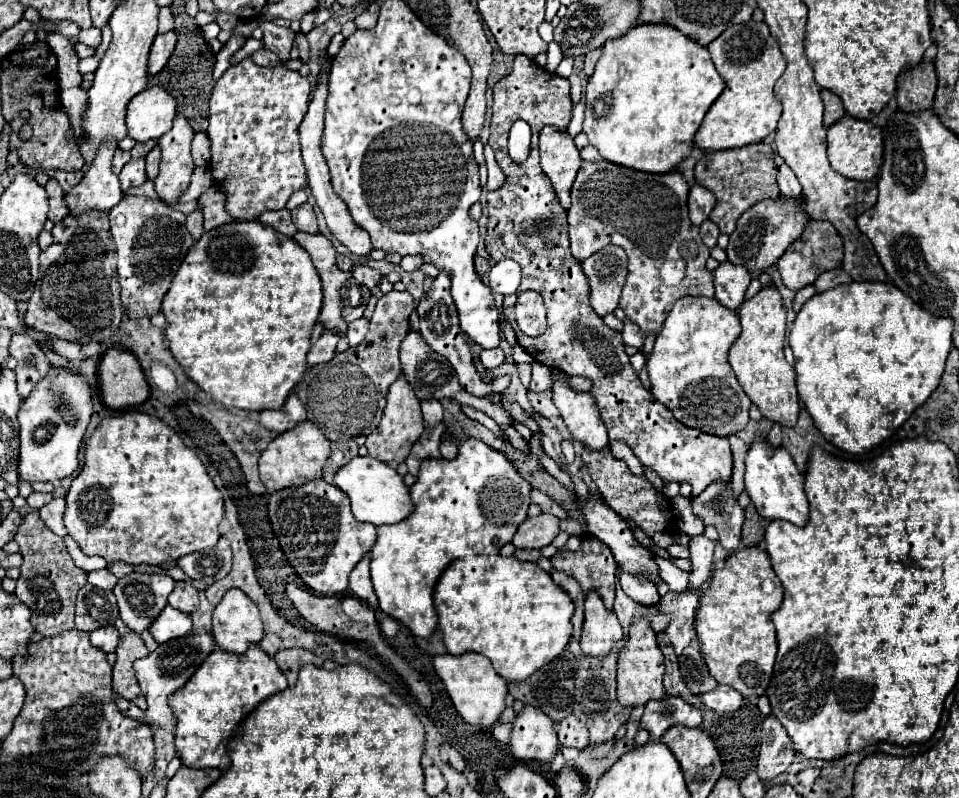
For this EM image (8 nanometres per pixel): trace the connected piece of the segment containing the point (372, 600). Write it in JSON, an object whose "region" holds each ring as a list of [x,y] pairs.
{"region":[[[366,554],[356,564],[356,568],[352,570],[352,574],[350,574],[350,590],[354,592],[356,598],[366,602],[370,608],[378,608],[378,598],[376,598],[376,592],[374,592],[372,582],[370,582],[368,564],[370,564],[370,554]]]}

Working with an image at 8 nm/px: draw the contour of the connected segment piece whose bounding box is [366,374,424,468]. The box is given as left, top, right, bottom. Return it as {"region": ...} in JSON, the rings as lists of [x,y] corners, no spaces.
{"region":[[[400,374],[400,378],[396,378],[396,382],[392,382],[392,386],[388,388],[386,408],[384,408],[380,426],[376,430],[372,430],[372,434],[368,434],[368,438],[366,438],[368,454],[372,458],[378,458],[378,460],[386,462],[388,466],[396,468],[398,464],[404,462],[404,458],[408,456],[412,444],[418,440],[422,430],[424,430],[424,416],[420,410],[420,400],[416,398],[414,390],[408,386],[408,380],[404,378],[404,374]]]}

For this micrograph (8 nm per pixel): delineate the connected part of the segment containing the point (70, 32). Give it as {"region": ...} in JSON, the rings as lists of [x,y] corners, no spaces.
{"region":[[[40,18],[36,24],[28,26],[28,30],[44,30],[46,34],[62,34],[62,36],[76,36],[80,32],[80,28],[74,24],[74,22],[68,22],[68,20],[44,20]]]}

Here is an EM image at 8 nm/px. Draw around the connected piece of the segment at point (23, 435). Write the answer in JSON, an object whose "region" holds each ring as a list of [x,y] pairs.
{"region":[[[52,368],[52,372],[30,392],[18,412],[20,422],[20,480],[62,480],[78,468],[78,452],[90,424],[92,400],[88,382],[74,372]]]}

